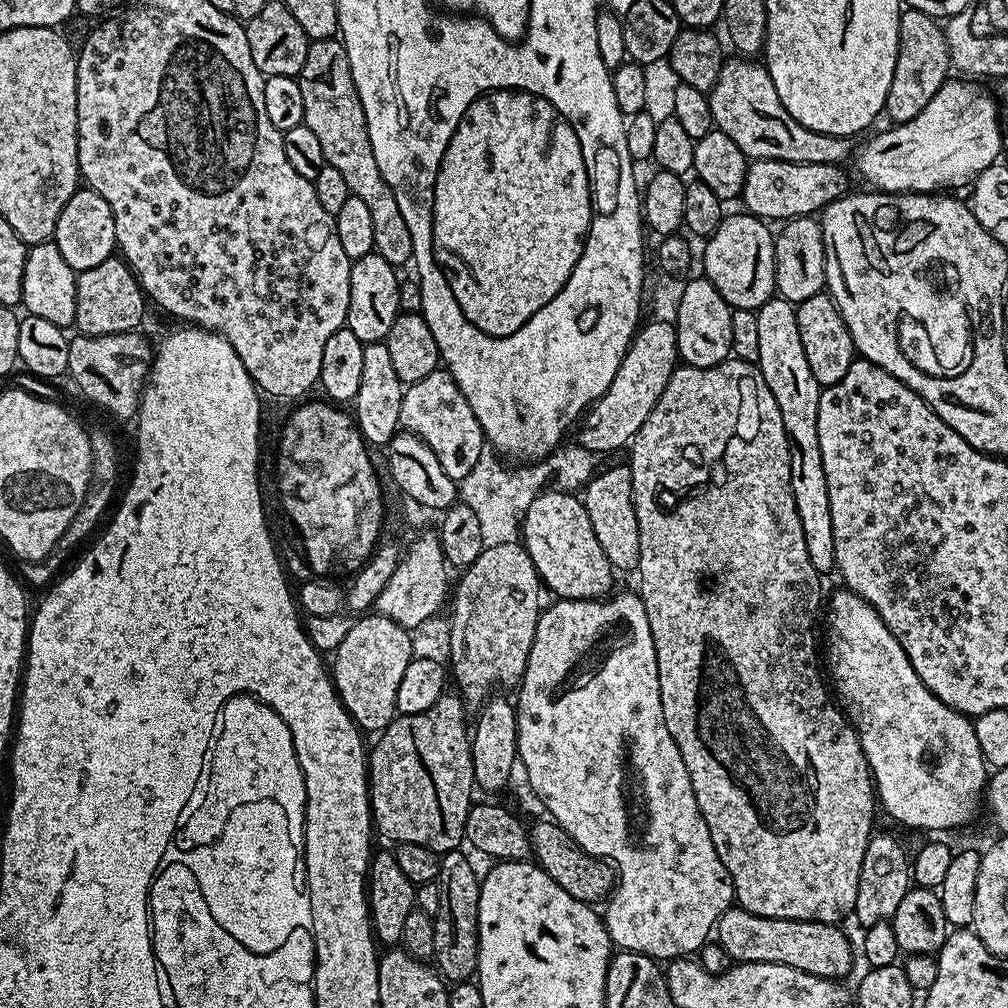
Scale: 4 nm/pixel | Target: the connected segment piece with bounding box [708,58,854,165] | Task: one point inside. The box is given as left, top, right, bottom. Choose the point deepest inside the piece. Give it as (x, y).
(745, 106)

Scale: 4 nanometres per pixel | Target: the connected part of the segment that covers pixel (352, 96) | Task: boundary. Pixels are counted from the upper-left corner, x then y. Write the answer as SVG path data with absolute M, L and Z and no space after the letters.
M339 38L309 43L306 62L298 77L304 107L303 124L310 126L310 130L314 130L314 135L318 137L324 163L334 166L334 170L346 178L349 193L362 198L362 203L369 208L374 225L374 251L386 258L393 268L400 270L404 263L412 260L410 226L406 226L406 218L402 218L402 210L398 210L398 198L394 198L394 190L390 190L386 178L382 178L378 162L374 162L366 114L354 86L354 74L350 74L347 49Z

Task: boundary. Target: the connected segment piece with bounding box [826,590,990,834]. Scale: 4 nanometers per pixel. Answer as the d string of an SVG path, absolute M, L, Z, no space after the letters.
M847 590L839 591L834 593L832 601L829 604L827 601L826 604L826 612L828 608L828 636L832 639L832 645L828 648L826 672L828 668L829 674L832 675L832 680L830 679L831 687L834 689L839 703L850 713L851 723L854 725L856 733L860 735L860 745L868 759L868 769L872 771L874 791L879 803L882 805L883 811L885 808L898 823L905 824L908 828L929 828L932 834L940 834L936 832L942 831L943 828L960 828L963 824L970 823L975 818L976 811L982 808L982 793L985 791L990 779L990 765L984 759L982 746L978 744L978 737L975 733L973 721L969 717L962 715L958 710L946 706L946 702L939 700L924 685L922 678L918 678L914 666L910 666L910 658L906 658L906 650L902 650L898 638L894 638L894 634L890 634L890 630L884 625L879 614L861 596L856 596Z

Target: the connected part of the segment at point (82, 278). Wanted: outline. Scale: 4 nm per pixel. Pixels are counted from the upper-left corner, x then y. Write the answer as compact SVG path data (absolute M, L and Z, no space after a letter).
M110 258L90 266L76 278L75 331L81 336L105 336L137 331L144 316L146 297L135 272L120 258Z

